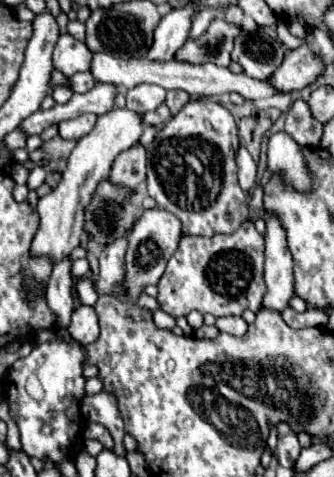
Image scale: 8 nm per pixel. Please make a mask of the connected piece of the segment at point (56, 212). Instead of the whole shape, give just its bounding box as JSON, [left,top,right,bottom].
[30,107,144,263]

